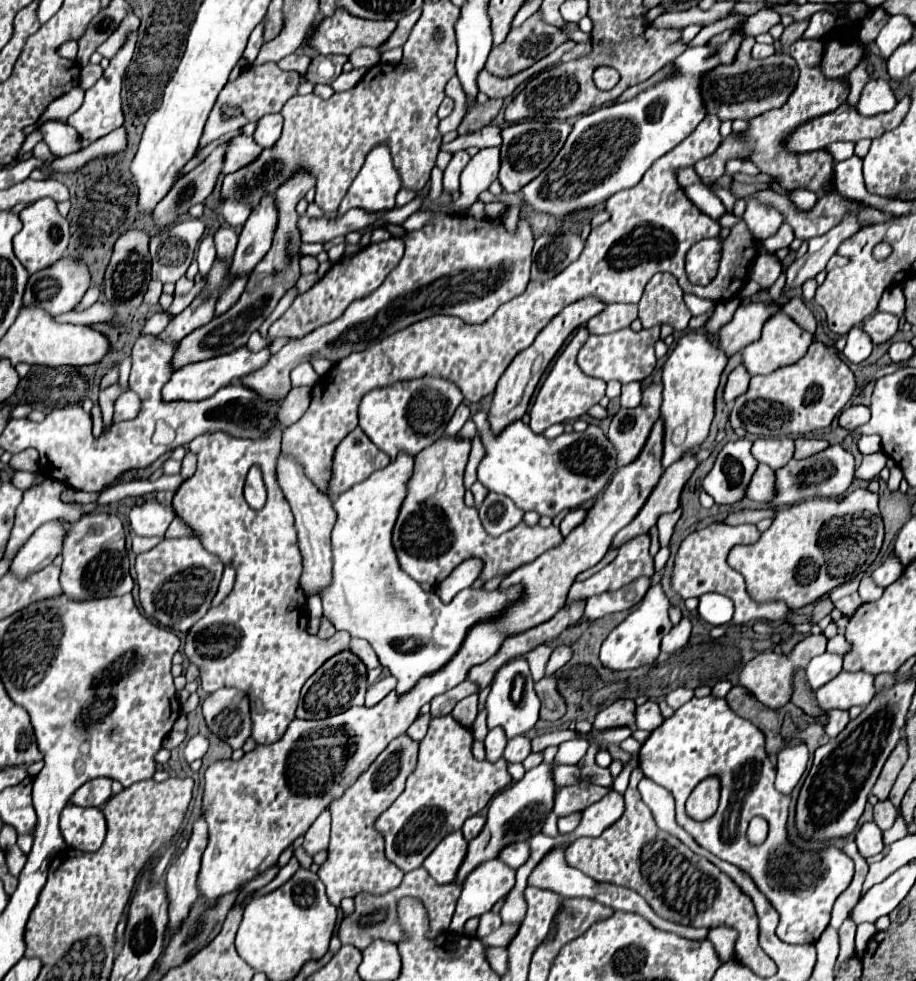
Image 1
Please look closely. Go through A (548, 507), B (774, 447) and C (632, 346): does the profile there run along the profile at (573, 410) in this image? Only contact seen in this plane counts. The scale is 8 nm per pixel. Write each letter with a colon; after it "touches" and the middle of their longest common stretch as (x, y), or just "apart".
A: touches (533, 431)
B: apart
C: touches (581, 369)

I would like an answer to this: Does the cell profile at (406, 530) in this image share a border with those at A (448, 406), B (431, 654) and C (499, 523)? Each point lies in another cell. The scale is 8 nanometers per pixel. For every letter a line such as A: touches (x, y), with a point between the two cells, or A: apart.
A: touches (428, 445)
B: touches (398, 514)
C: touches (501, 533)

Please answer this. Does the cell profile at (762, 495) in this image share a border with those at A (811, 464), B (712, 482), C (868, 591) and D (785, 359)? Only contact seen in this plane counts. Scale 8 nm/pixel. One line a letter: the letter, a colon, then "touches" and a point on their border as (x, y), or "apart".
A: touches (775, 488)
B: touches (751, 479)
C: apart
D: apart

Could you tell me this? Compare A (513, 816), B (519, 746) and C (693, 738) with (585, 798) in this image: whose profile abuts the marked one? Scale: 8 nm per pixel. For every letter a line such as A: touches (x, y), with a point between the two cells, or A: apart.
A: touches (554, 798)
B: apart
C: apart

